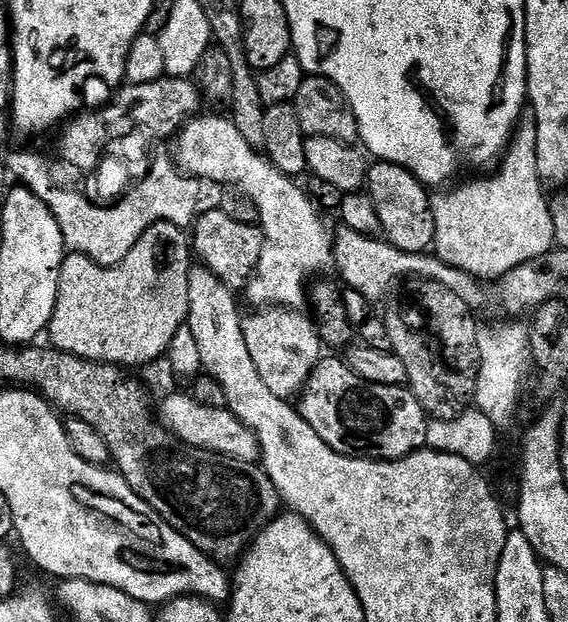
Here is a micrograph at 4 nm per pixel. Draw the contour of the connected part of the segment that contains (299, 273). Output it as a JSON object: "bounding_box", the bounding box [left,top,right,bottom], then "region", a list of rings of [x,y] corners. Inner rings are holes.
{"bounding_box":[177,116,333,308],"region":[[[196,116],[191,119],[190,122],[186,123],[180,129],[177,135],[177,141],[179,141],[179,158],[177,154],[177,162],[180,167],[190,177],[196,180],[204,180],[203,178],[208,178],[211,182],[224,182],[227,185],[227,188],[234,188],[238,193],[248,194],[249,197],[253,200],[253,204],[257,204],[259,209],[259,221],[258,225],[263,231],[263,247],[261,248],[261,260],[257,260],[257,268],[251,274],[251,279],[247,281],[245,287],[245,293],[247,293],[247,298],[252,302],[252,307],[255,308],[303,308],[308,305],[309,302],[309,283],[316,276],[314,274],[319,274],[322,270],[331,270],[333,266],[333,238],[329,233],[327,234],[327,226],[323,223],[323,218],[319,215],[319,210],[314,206],[313,203],[307,199],[307,194],[298,186],[296,179],[294,177],[285,175],[274,166],[273,163],[268,162],[266,157],[256,147],[253,147],[249,144],[249,140],[245,140],[245,136],[241,136],[241,132],[237,132],[234,122],[231,121],[230,117],[223,116],[223,118],[203,118],[204,116]]]}

